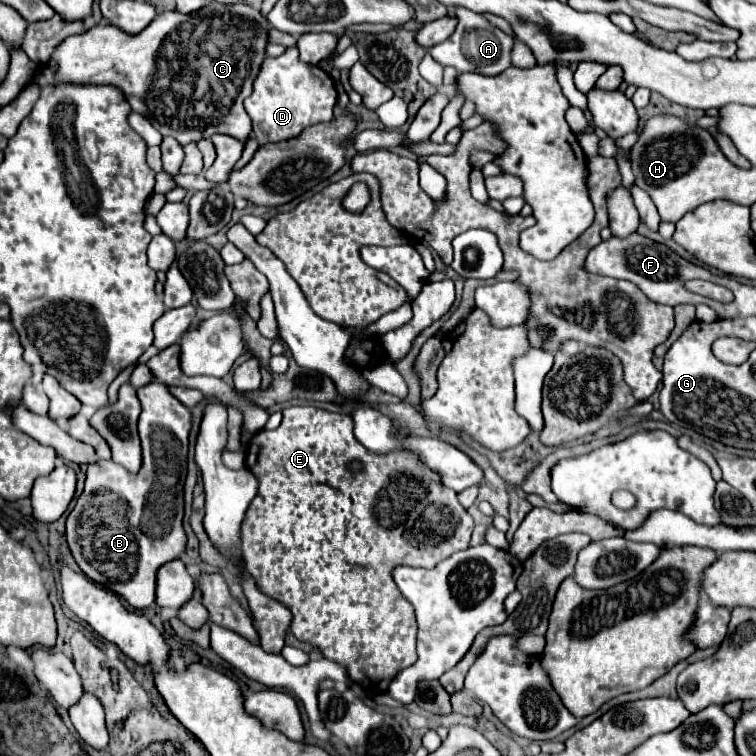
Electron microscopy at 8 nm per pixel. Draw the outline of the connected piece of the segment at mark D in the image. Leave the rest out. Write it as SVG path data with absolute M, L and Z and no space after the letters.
M288 47L280 57L266 57L254 81L252 95L244 99L244 109L252 119L252 131L258 145L286 141L298 137L310 125L328 123L334 117L334 105L334 79L320 67L302 63L296 47Z

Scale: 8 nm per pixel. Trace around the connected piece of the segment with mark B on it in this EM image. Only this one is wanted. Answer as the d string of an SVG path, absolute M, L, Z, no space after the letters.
M152 381L138 389L142 413L138 419L138 431L142 439L142 469L138 475L130 475L124 467L112 461L98 461L88 465L86 487L78 497L74 509L66 519L66 541L82 573L102 587L108 587L120 595L132 609L146 609L154 603L156 595L156 571L160 565L176 559L186 545L182 527L182 487L186 479L186 455L188 455L188 433L192 427L190 409L186 409L176 397L170 395L168 387Z

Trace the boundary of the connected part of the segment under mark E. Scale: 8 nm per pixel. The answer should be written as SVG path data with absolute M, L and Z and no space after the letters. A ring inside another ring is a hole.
M304 405L304 407L288 407L288 409L284 409L284 411L282 411L282 415L284 415L284 417L282 417L282 423L280 423L280 427L278 427L278 429L274 429L274 431L260 431L260 433L256 433L256 435L254 435L254 441L250 441L250 445L248 445L248 455L246 455L246 467L248 467L248 469L250 469L250 471L252 471L252 473L254 473L254 475L256 475L256 477L258 477L258 481L260 481L260 487L258 487L258 495L256 495L256 499L254 499L254 501L252 501L252 503L250 503L250 507L248 507L248 511L246 511L246 517L244 517L244 523L242 523L242 531L240 531L240 547L242 547L242 557L244 557L244 565L246 565L246 569L248 569L248 573L250 573L250 575L252 575L252 577L254 577L254 579L256 579L256 583L258 583L258 587L260 587L260 591L264 591L264 593L266 593L266 595L268 595L268 597L272 597L272 599L276 599L276 601L280 601L280 603L282 603L282 605L286 605L286 607L288 607L288 609L290 609L290 611L292 611L292 623L290 623L290 631L292 631L292 633L294 633L294 637L296 637L296 639L300 639L300 641L306 641L306 643L310 643L310 645L314 645L314 647L320 647L320 651L322 651L322 653L324 653L324 657L326 657L326 659L330 659L330 661L336 661L336 663L342 663L342 665L344 665L344 667L346 667L346 671L348 671L348 677L350 677L350 681L352 681L352 683L358 683L358 685L362 685L362 687L364 687L364 689L366 689L366 691L368 691L368 689L372 689L372 691L374 691L374 693L384 693L384 691L388 691L388 685L390 685L390 681L392 681L392 679L394 679L394 677L396 677L396 675L398 675L398 673L400 673L400 671L402 671L402 669L406 669L406 667L410 667L410 665L414 665L414 663L416 663L416 661L418 661L418 653L416 653L416 619L414 619L414 609L412 609L412 605L410 605L410 603L408 603L408 601L407 601L407 600L406 600L406 599L405 599L405 598L404 598L404 597L403 597L403 596L402 596L402 594L401 594L401 593L400 593L400 591L398 591L398 587L396 587L396 583L392 583L392 575L390 575L390 571L392 571L392 567L394 567L394 565L410 565L410 567L426 567L426 569L430 569L430 567L434 567L434 565L438 565L438 563L440 563L440 561L442 561L442 559L448 559L448 557L450 557L450 555L452 555L452 553L456 553L456 551L462 551L462 549L466 549L466 547L468 547L468 545L470 545L470 535L472 535L472 529L474 529L474 521L472 521L472 517L470 517L470 515L468 515L468 511L466 511L466 509L464 509L464 507L462 507L462 505L460 505L460 503L458 503L458 499L456 499L456 493L454 493L454 491L450 491L450 489L446 489L446 487L444 487L444 485L442 485L442 483L440 483L440 479L438 479L438 475L436 475L436 473L434 473L434 471L430 471L430 469L426 469L426 467L424 467L424 465L420 465L420 461L418 461L418 459L416 459L416 455L412 455L412 453L406 453L406 451L396 451L396 453L390 453L390 455L376 455L376 453L372 453L372 451L368 451L368 449L366 449L366 447L362 447L362 445L360 445L360 443L358 443L358 441L356 441L356 437L354 437L354 433L353 433L353 427L354 427L354 423L353 423L353 419L352 419L352 417L351 417L351 416L350 416L350 415L346 415L346 414L340 414L340 413L334 413L334 412L330 412L330 411L327 411L327 410L324 410L324 409L320 409L320 408L318 408L318 407L313 407L313 406L312 406L312 405ZM354 459L356 459L356 461L360 461L360 463L362 463L362 465L364 465L364 469L362 469L362 471L360 471L360 473L352 473L352 471L348 471L348 467L346 467L346 465L348 465L348 463L350 463L350 461L354 461ZM412 481L418 481L418 483L420 483L420 503L416 503L416 499L418 499L418 497L416 497L416 493L414 493L414 497L412 497L412 487L410 487L410 485L412 485ZM408 497L410 497L410 499L414 499L414 503L408 503L408 501L406 501L406 499L408 499Z

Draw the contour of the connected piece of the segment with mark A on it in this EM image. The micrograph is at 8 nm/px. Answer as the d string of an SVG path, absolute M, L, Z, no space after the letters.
M456 8L458 27L446 43L440 43L430 49L430 55L468 55L468 71L480 71L482 75L500 75L504 69L512 67L510 51L514 47L514 37L506 35L498 27L490 25L482 15L468 9Z

